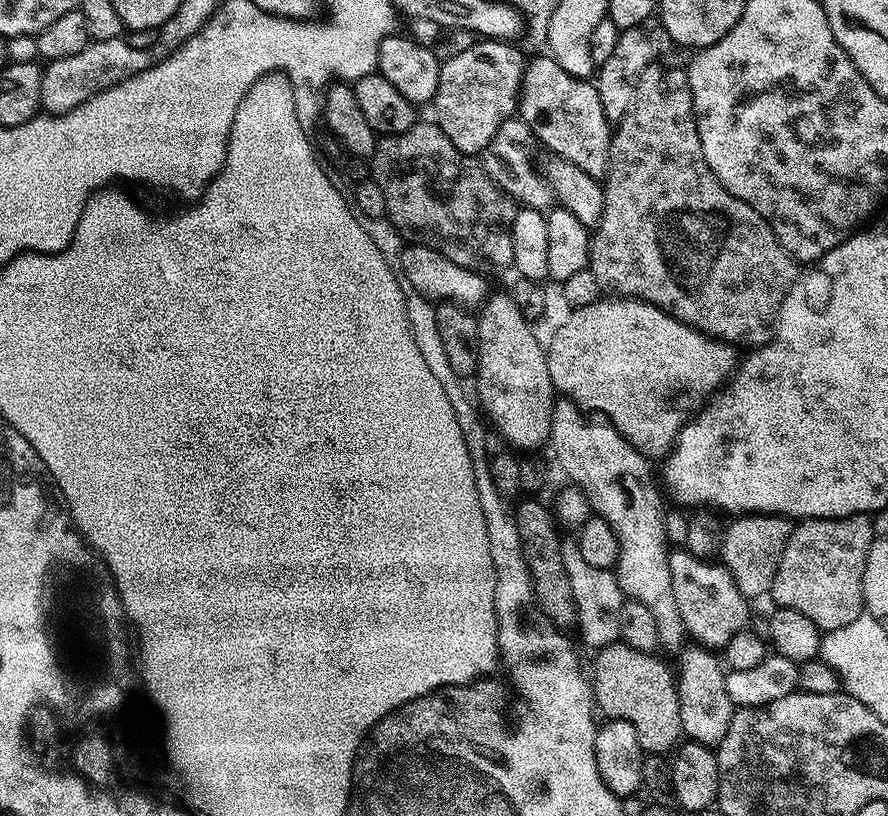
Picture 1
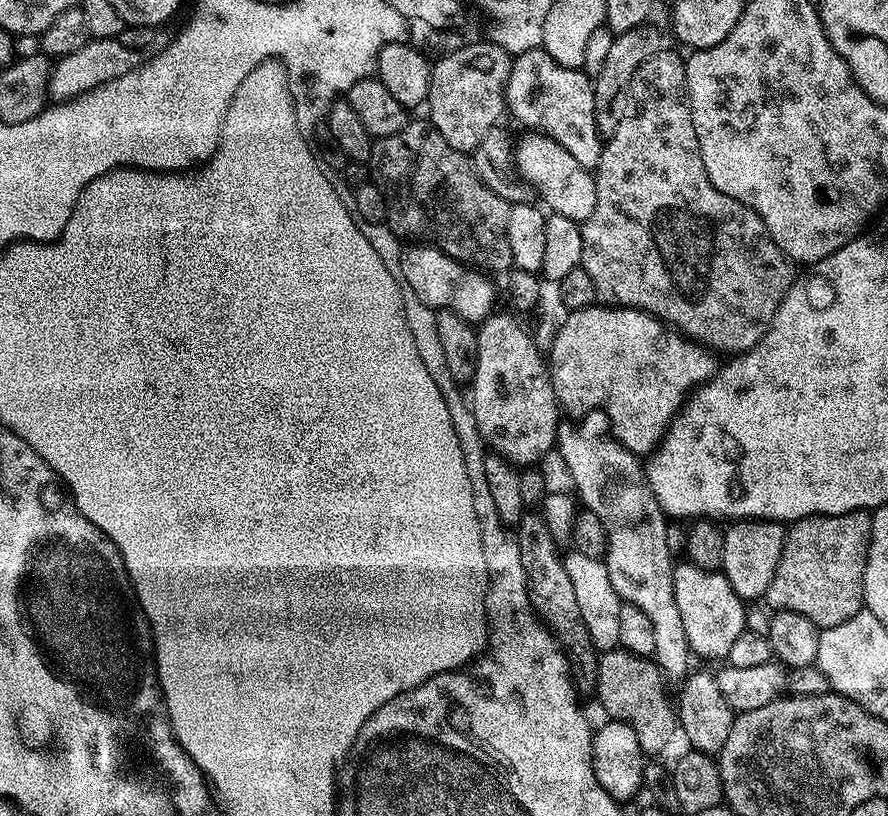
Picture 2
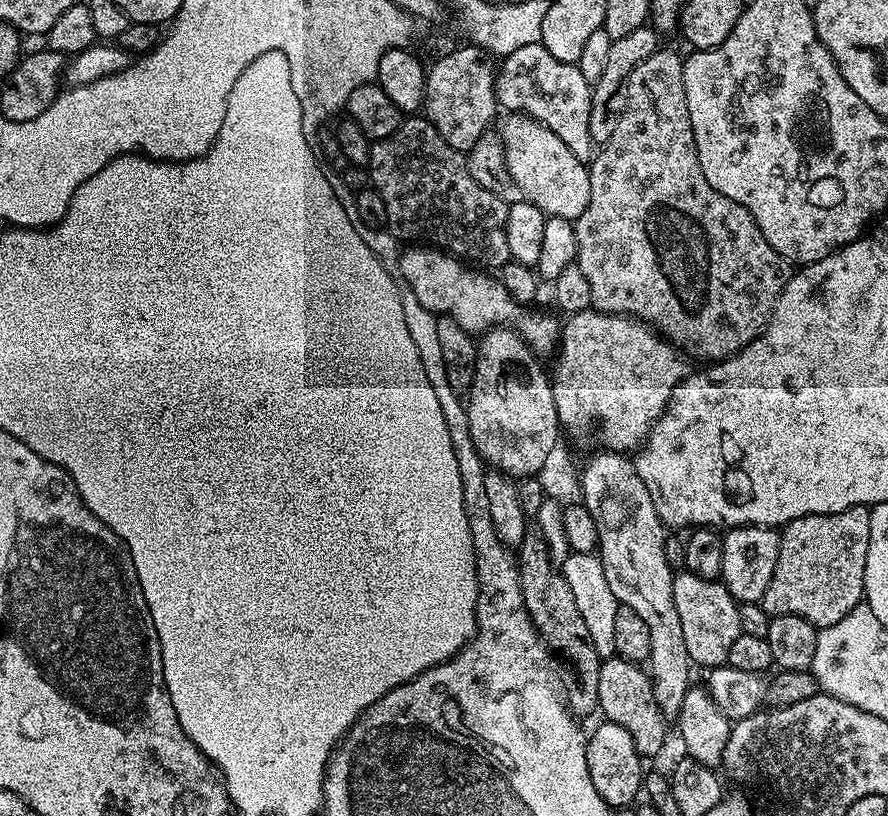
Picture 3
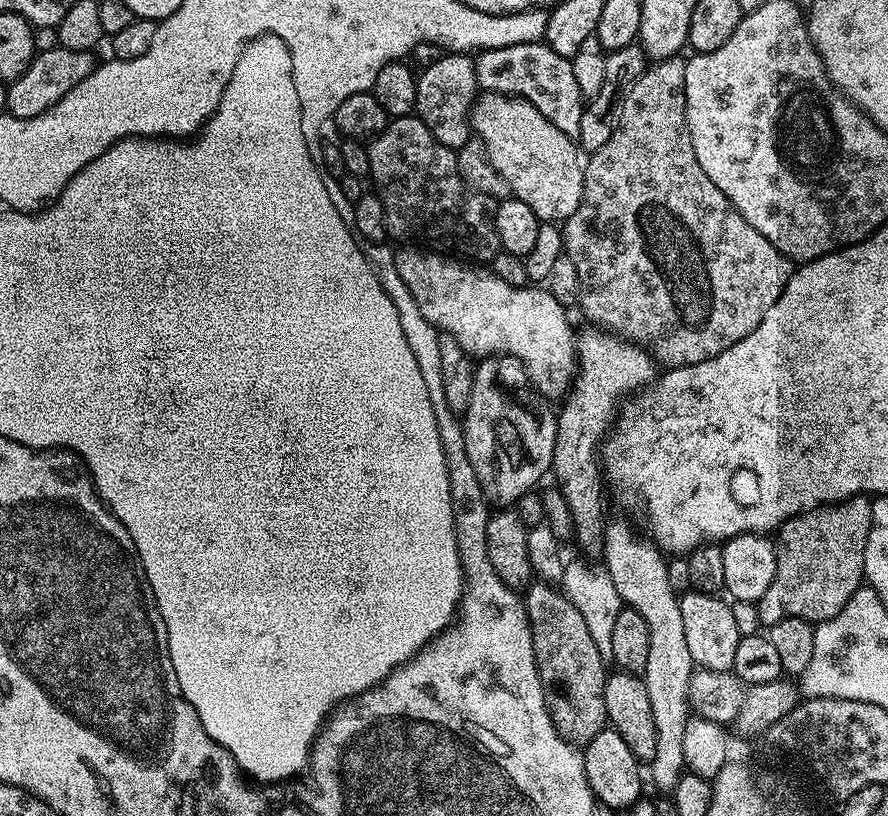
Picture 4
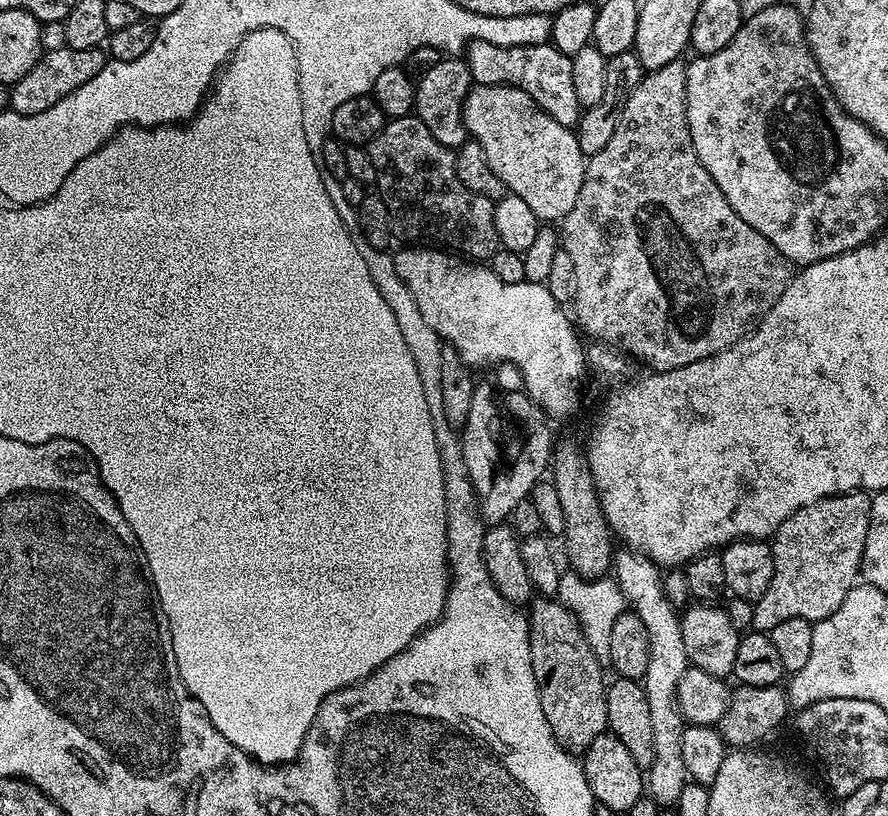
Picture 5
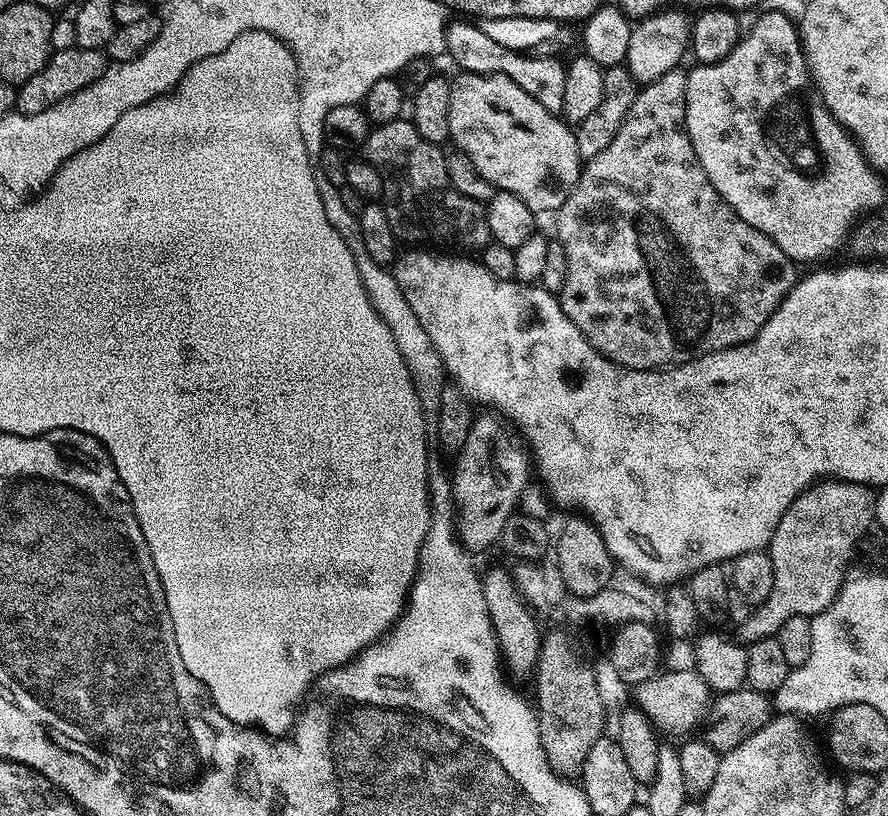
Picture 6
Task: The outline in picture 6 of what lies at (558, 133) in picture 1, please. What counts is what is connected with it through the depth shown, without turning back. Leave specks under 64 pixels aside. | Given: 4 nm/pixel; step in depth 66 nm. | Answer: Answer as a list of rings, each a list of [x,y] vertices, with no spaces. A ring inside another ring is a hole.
[[[464,22],[468,24],[453,23],[448,29],[448,47],[447,55],[456,59],[456,64],[460,70],[464,72],[475,72],[478,76],[505,76],[510,78],[510,82],[518,82],[518,86],[522,86],[522,90],[526,90],[526,94],[530,94],[530,98],[534,98],[534,102],[542,102],[542,106],[546,106],[546,110],[557,114],[563,113],[564,103],[566,102],[566,64],[562,59],[555,60],[552,56],[536,56],[540,54],[529,54],[528,52],[515,52],[506,46],[501,46],[499,42],[493,42],[491,38],[486,38],[483,27],[474,25],[472,22]]]

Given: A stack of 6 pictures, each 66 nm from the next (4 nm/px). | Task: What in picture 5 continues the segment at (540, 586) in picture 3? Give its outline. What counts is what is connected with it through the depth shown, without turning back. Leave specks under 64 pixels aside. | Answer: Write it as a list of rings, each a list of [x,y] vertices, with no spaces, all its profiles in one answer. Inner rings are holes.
[[[537,595],[528,617],[530,662],[540,688],[540,712],[546,714],[557,742],[573,754],[582,754],[604,732],[609,731],[606,714],[606,668],[599,664],[579,625],[578,618],[556,598]]]

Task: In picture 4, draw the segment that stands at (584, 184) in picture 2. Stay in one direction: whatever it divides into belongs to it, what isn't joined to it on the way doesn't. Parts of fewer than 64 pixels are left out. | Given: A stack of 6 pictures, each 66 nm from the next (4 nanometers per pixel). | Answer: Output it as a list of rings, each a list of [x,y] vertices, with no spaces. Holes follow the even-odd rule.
[[[484,92],[473,105],[470,119],[473,133],[488,148],[494,170],[510,182],[512,196],[526,202],[538,219],[563,222],[578,210],[584,189],[584,164],[573,137],[562,134],[550,118],[542,118],[530,102],[500,92]]]

